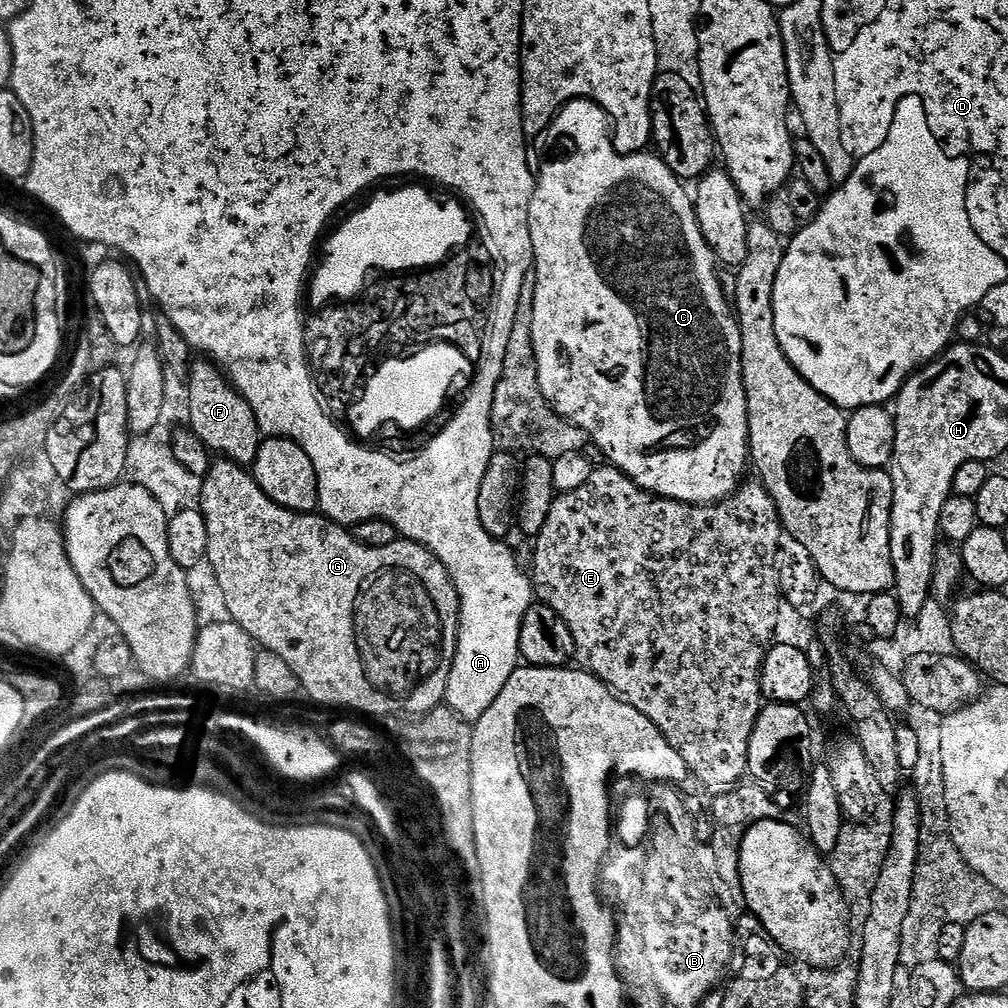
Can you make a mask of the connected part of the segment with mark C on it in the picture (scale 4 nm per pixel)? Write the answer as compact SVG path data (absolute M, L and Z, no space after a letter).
M571 100L564 105L552 118L552 124L548 127L546 141L548 148L556 152L553 156L545 155L540 162L540 171L536 173L536 189L534 198L530 202L530 242L534 246L534 275L536 285L534 286L534 318L532 319L532 337L534 338L534 354L538 358L538 386L542 386L542 394L546 402L559 416L564 416L572 424L577 424L582 430L586 430L589 441L596 443L605 452L607 463L613 468L619 468L625 476L629 476L639 488L645 488L654 496L663 496L666 500L679 500L681 504L714 504L721 500L728 499L733 492L737 491L741 483L740 475L744 472L744 467L750 464L750 449L748 446L748 403L746 402L746 390L744 389L744 379L742 378L742 334L740 333L740 322L736 318L733 305L724 297L724 288L720 285L720 276L716 273L718 261L716 255L710 250L706 238L700 229L700 223L696 217L696 205L693 197L686 189L685 181L675 176L666 166L666 162L660 159L659 155L651 151L631 152L622 155L616 151L612 145L613 131L607 114L599 108L592 100Z

